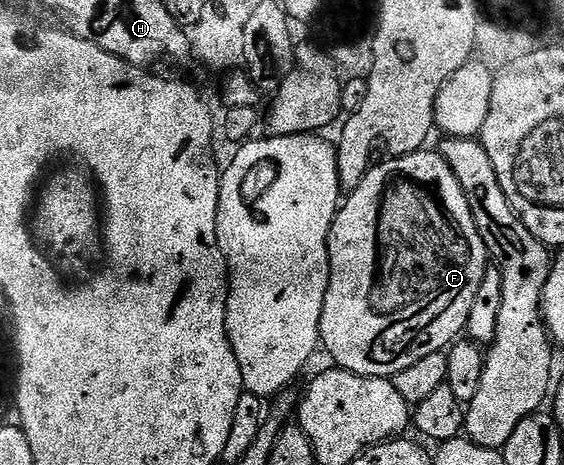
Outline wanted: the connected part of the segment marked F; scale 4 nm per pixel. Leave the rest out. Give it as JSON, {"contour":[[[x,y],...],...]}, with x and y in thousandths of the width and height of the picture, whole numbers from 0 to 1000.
{"contour":[[[761,323],[690,338],[656,359],[637,400],[617,413],[590,471],[583,495],[583,619],[573,656],[567,744],[583,753],[585,768],[598,778],[592,783],[606,798],[656,806],[661,815],[690,815],[707,802],[707,794],[722,794],[727,785],[736,785],[736,776],[757,768],[757,759],[789,755],[830,699],[830,677],[837,673],[842,639],[856,611],[860,578],[871,566],[871,551],[842,484],[842,467],[835,458],[835,441],[828,441],[824,411],[814,398],[800,355],[793,355],[793,346],[773,323]]]}

